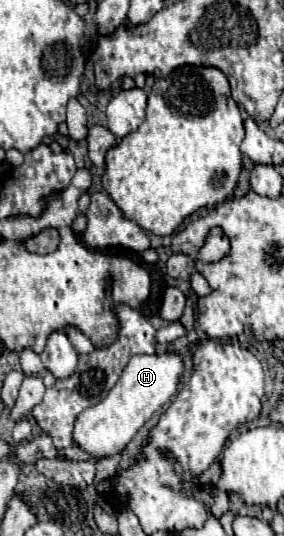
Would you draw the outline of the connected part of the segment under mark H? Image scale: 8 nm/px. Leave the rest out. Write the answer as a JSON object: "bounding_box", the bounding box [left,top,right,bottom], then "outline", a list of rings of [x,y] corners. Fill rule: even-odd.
{"bounding_box":[74,353,184,457],"outline":[[[156,353],[156,355],[136,355],[128,361],[124,367],[118,383],[114,389],[92,409],[86,409],[74,425],[74,439],[80,449],[98,455],[108,457],[120,453],[132,437],[138,433],[138,429],[162,407],[166,405],[184,375],[184,357],[180,353]]]}

